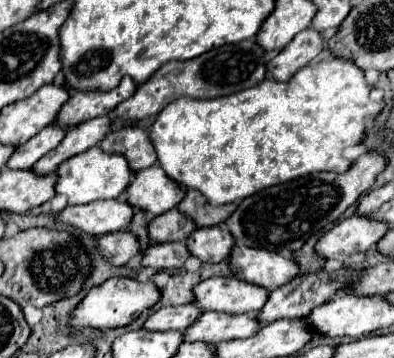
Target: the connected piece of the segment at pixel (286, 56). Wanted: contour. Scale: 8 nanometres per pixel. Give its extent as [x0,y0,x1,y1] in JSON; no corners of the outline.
[268,28,324,82]

